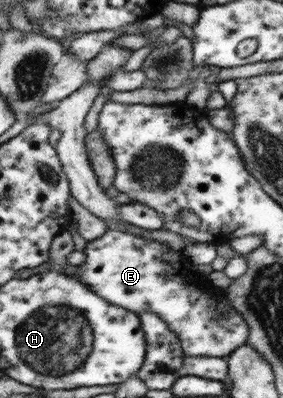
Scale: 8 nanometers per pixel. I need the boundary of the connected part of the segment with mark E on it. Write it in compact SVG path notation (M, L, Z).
M108 229L100 238L88 242L82 251L86 254L86 260L78 266L79 273L76 273L74 278L114 305L129 309L136 314L148 310L158 315L162 322L166 323L166 327L170 327L170 331L178 335L186 355L226 358L238 346L247 342L249 328L240 312L233 307L230 307L228 312L220 312L220 303L227 300L224 295L226 291L214 287L206 278L193 276L191 273L193 263L183 251L174 250L163 242L142 238L118 229Z

